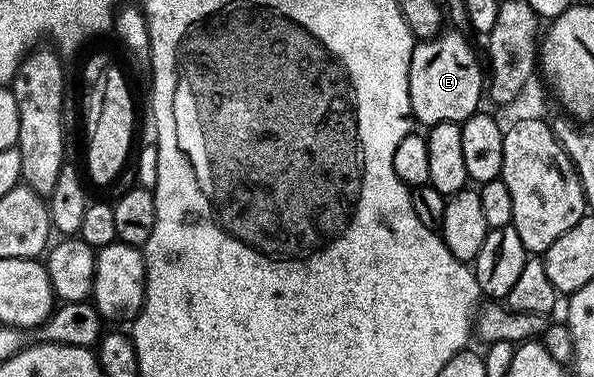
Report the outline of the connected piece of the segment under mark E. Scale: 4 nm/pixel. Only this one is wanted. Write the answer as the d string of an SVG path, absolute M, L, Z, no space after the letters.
M444 30L439 36L430 40L419 41L412 49L410 70L408 71L408 89L410 90L410 106L417 125L431 126L434 124L460 124L468 120L481 107L480 95L486 92L486 72L482 60L476 57L470 41L460 30Z

